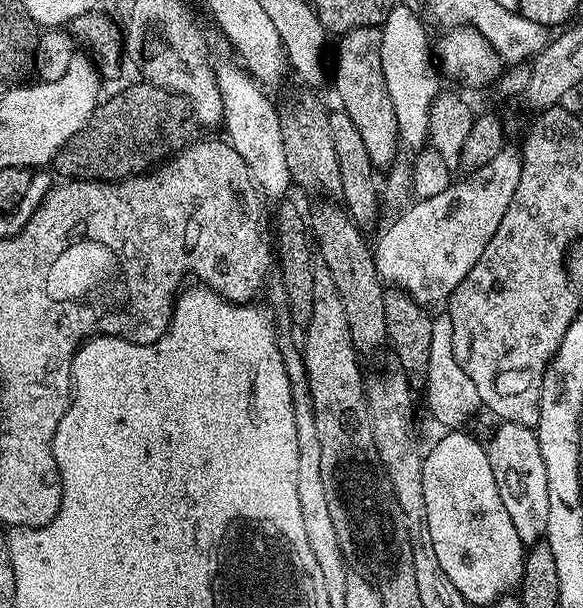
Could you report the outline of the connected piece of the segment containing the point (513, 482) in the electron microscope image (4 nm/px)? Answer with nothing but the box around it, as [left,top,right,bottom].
[487,424,548,546]

